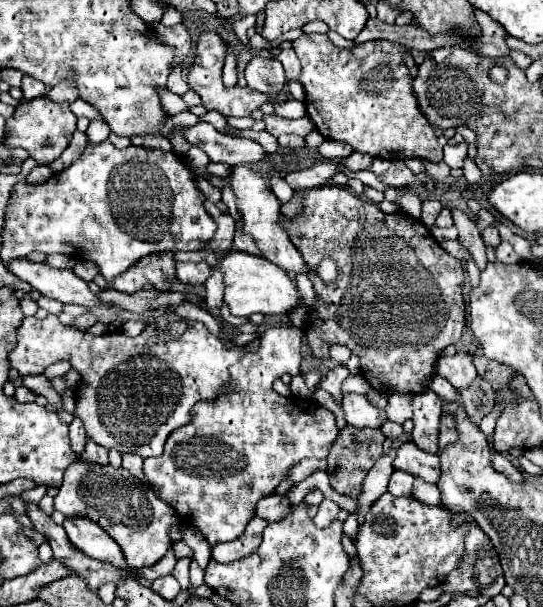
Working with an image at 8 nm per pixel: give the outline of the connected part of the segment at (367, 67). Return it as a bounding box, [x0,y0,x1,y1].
[293,35,443,163]

